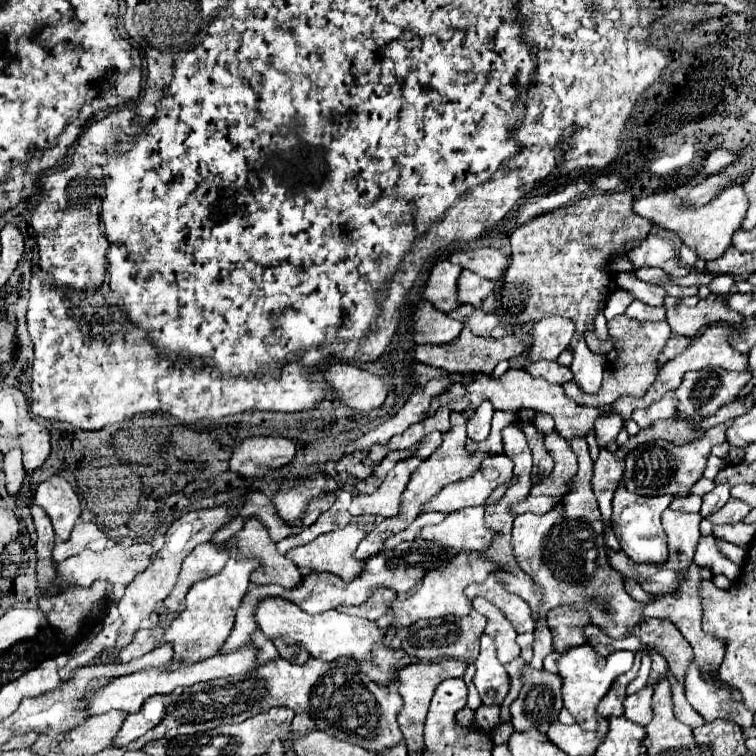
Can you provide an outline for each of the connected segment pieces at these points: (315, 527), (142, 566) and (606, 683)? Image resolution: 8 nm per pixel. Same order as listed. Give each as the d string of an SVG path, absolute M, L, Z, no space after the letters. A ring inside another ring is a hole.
M339 489L333 507L331 507L329 511L325 511L325 513L323 513L311 527L307 527L305 531L301 531L301 533L297 533L297 535L291 535L291 537L287 537L287 539L281 539L281 541L277 543L277 551L279 551L279 553L287 553L289 549L293 549L293 547L297 547L297 545L305 545L305 543L313 541L315 537L319 537L319 535L323 535L323 533L329 533L329 531L333 531L333 529L341 529L341 527L345 527L345 525L349 525L349 523L357 523L359 519L349 513L351 497L353 497L353 495L351 495L349 491Z
M137 543L137 545L131 545L129 549L125 549L125 547L121 547L121 545L109 545L109 547L103 549L101 553L83 551L81 555L69 557L69 559L65 559L63 563L59 563L59 565L57 565L57 577L55 577L55 581L51 583L49 589L37 591L37 597L41 597L41 595L47 595L47 597L57 595L57 593L61 591L61 587L63 587L63 589L65 589L65 587L75 587L75 585L79 585L79 587L89 587L89 585L91 585L93 581L97 581L97 579L107 579L107 581L111 581L111 583L115 583L115 585L129 585L129 583L135 579L135 575L143 573L143 571L149 567L149 563L151 563L149 559L151 559L153 553L155 553L155 551L153 551L153 547L151 547L149 543Z
M583 643L581 647L569 649L557 661L559 675L563 679L563 701L565 701L565 707L569 709L569 713L575 717L575 721L583 729L597 731L597 727L599 727L599 721L597 721L597 705L599 705L599 701L605 697L605 693L609 691L613 681L619 675L623 675L625 671L629 671L631 665L633 665L633 653L617 651L617 653L609 655L605 659L605 667L601 667L599 665L599 655L597 655L597 651L589 643Z

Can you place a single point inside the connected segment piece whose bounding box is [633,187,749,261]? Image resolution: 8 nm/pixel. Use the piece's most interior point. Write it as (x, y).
(709, 228)

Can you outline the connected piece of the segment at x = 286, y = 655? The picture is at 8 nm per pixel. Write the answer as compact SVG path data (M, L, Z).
M273 639L273 643L275 643L275 647L277 647L277 651L279 651L279 655L283 657L283 659L287 659L287 661L293 661L293 663L305 663L307 659L309 659L309 653L305 653L305 649L303 647L297 647L297 645L289 645L289 643L285 643L283 639Z

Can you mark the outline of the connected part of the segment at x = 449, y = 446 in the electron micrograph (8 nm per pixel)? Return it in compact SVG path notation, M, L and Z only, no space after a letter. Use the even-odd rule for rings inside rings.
M453 411L453 413L451 413L451 431L443 435L441 447L439 447L431 457L427 457L427 459L421 463L421 467L417 467L417 471L413 473L413 479L409 481L409 485L407 485L407 489L405 489L405 493L403 493L403 501L401 501L401 511L399 511L399 515L397 515L397 517L391 517L391 519L379 521L379 523L375 525L375 529L367 533L367 537L359 543L359 547L357 547L357 551L355 551L355 557L357 557L357 559L367 559L367 557L379 553L381 547L383 547L383 541L385 541L389 535L403 531L405 527L409 527L409 525L415 521L415 517L417 517L419 511L421 511L421 503L423 503L423 501L431 499L431 497L433 497L437 491L441 491L445 485L455 483L455 481L461 481L461 479L473 475L473 471L477 471L477 467L481 467L481 461L483 461L485 457L491 457L491 455L485 453L485 451L475 451L475 453L465 451L465 443L467 443L467 431L465 431L465 429L467 429L467 419L465 419L461 413Z

